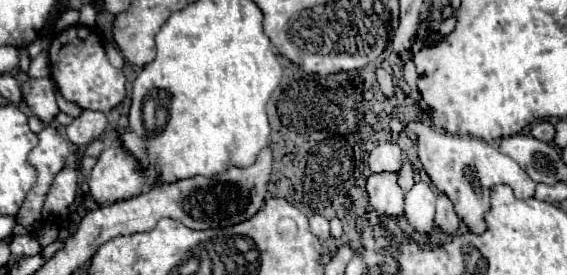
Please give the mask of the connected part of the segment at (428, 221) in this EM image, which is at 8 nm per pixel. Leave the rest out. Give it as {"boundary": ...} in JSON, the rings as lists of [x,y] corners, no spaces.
{"boundary":[[[416,182],[404,196],[404,216],[408,224],[420,232],[430,234],[434,228],[434,204],[436,192],[430,182]]]}

